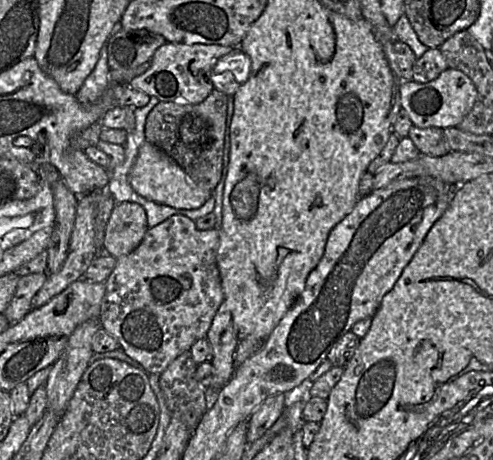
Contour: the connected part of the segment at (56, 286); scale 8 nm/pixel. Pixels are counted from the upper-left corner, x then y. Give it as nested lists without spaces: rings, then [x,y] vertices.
[[[90,193],[79,196],[74,227],[71,233],[66,259],[57,272],[49,274],[41,289],[34,296],[32,300],[32,308],[43,306],[54,296],[67,288],[72,282],[83,278],[91,261],[96,255],[98,255],[98,253],[100,253],[95,243],[95,218],[96,207],[94,197],[91,196]]]

